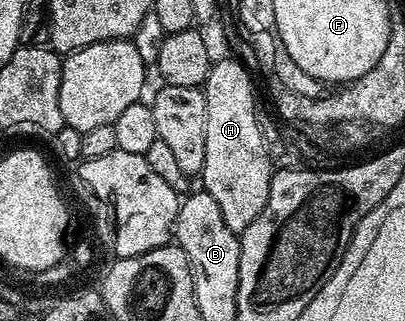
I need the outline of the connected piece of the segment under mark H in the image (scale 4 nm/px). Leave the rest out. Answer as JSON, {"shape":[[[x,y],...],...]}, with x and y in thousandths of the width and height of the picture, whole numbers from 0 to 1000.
{"shape":[[[509,315],[509,483],[499,542],[501,598],[528,614],[558,707],[600,726],[657,645],[677,523],[659,492],[659,458],[630,371],[635,315]]]}

